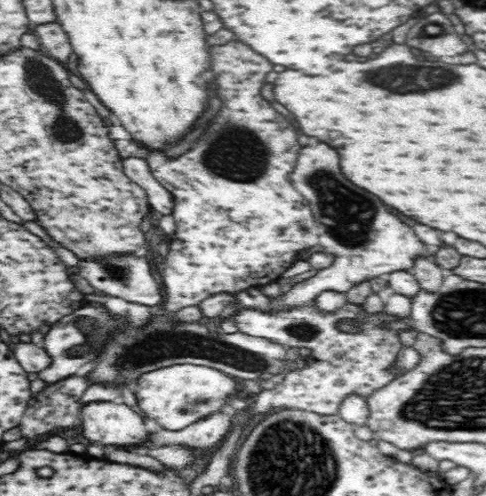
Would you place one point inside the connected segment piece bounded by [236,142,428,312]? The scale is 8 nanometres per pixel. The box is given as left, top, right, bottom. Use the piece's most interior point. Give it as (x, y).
(366, 241)

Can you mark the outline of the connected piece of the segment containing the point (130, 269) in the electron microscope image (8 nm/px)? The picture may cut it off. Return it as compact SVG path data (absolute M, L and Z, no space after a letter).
M134 253L101 255L98 258L79 258L81 275L88 280L90 285L99 294L109 294L114 298L122 298L126 302L144 304L144 306L161 305L164 296L160 290L158 280L152 274L152 264L148 262L148 256L135 256Z

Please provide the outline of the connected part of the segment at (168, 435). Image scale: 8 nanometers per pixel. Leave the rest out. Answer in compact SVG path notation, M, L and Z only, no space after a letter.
M220 410L190 426L173 431L152 428L150 446L168 446L168 444L187 444L195 448L209 449L219 444L235 422L228 413Z

